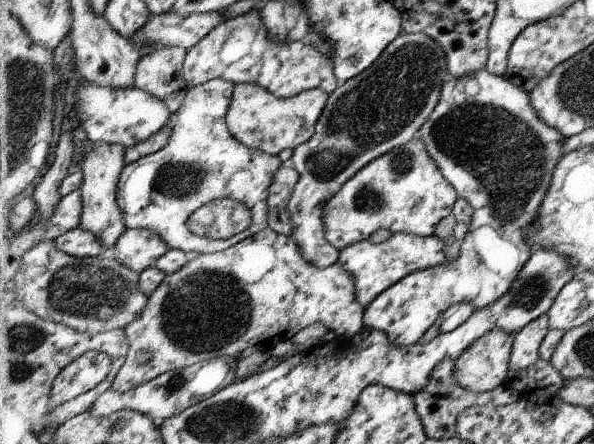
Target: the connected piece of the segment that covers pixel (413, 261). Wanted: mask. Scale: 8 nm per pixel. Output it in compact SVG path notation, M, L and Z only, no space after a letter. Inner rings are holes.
M409 233L391 234L381 244L373 244L371 240L363 240L363 242L355 242L347 248L343 248L340 250L340 258L337 259L337 262L341 264L341 268L345 268L351 274L353 284L355 284L353 290L355 290L357 302L367 309L373 300L381 295L381 292L392 287L404 276L426 268L435 268L435 266L445 263L444 245L445 243L434 234L431 236Z

